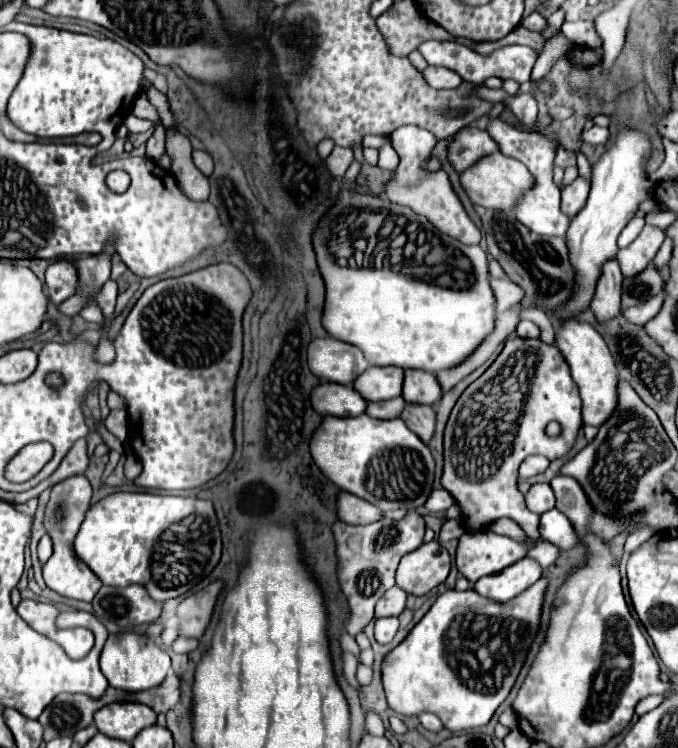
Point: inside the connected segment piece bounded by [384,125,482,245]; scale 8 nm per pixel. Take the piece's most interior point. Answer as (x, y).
(430, 194)

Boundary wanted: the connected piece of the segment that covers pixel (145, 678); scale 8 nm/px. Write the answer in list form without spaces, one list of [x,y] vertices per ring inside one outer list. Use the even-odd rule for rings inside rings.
[[[124,631],[108,637],[100,655],[100,669],[110,687],[122,691],[144,691],[158,687],[166,679],[166,675],[170,673],[170,655],[164,653],[150,637]]]

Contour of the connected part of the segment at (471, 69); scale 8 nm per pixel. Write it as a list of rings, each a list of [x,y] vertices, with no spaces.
[[[424,41],[420,43],[418,51],[422,53],[422,57],[428,61],[428,65],[440,65],[446,69],[456,71],[464,81],[480,85],[484,83],[488,77],[500,77],[500,79],[514,79],[516,83],[526,83],[530,81],[530,71],[536,63],[536,53],[534,49],[528,49],[524,45],[506,45],[496,49],[490,55],[478,55],[474,51],[470,51],[468,47],[456,43],[456,41]]]

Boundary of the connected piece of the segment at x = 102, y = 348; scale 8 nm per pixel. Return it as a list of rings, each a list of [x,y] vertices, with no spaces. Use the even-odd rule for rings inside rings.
[[[102,337],[102,339],[100,339],[100,343],[98,343],[96,359],[98,359],[98,361],[104,361],[104,363],[108,363],[108,361],[112,361],[112,357],[114,357],[114,349],[112,349],[112,343],[110,343],[110,339]]]

